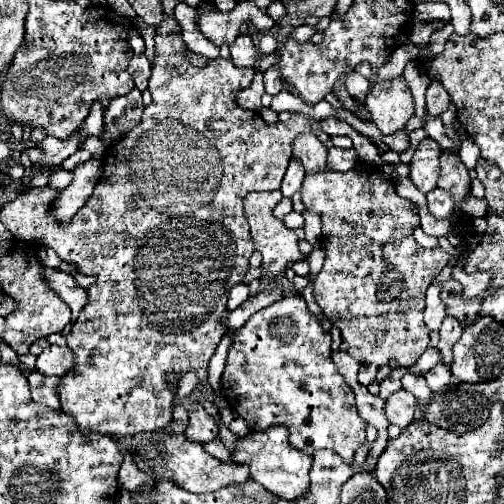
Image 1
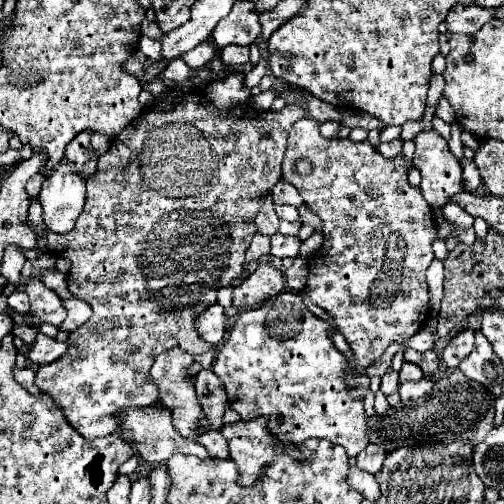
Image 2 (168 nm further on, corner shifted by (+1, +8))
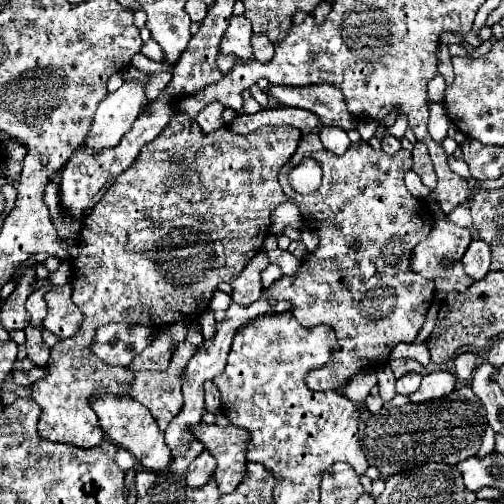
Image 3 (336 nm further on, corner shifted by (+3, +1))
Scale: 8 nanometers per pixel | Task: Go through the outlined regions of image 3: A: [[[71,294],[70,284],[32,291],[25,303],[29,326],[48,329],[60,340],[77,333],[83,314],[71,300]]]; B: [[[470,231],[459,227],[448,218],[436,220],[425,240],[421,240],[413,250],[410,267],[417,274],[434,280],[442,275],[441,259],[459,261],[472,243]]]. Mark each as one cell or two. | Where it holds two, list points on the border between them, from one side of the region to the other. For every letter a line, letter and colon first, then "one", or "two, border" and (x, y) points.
A: two, border (48, 288), (43, 293), (46, 313), (41, 322), (42, 327)
B: one

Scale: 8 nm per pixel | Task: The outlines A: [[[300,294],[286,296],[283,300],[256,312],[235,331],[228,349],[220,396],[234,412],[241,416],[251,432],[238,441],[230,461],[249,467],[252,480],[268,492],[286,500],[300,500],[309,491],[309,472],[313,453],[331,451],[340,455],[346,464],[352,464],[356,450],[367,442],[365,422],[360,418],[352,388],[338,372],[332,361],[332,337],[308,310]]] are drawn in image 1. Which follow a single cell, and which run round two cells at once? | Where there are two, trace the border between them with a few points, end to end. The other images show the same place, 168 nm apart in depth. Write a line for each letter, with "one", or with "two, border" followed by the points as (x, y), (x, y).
A: two, border (251, 431), (281, 424), (287, 430), (289, 443), (310, 457)

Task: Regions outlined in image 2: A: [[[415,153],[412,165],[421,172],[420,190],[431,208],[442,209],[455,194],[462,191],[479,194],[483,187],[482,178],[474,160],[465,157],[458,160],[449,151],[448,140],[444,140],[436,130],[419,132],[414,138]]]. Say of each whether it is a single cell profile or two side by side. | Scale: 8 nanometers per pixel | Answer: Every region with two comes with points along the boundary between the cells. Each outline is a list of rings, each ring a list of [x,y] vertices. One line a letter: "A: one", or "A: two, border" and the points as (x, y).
A: two, border (459, 160), (461, 182), (464, 190)

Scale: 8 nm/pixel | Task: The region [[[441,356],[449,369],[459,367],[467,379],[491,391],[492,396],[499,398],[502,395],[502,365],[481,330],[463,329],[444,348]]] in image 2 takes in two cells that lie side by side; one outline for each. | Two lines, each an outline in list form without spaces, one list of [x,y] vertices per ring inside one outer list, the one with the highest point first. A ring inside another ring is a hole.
[[[463,329],[457,337],[454,337],[441,353],[441,360],[449,369],[458,368],[462,360],[474,350],[476,338],[473,331]]]
[[[481,330],[474,332],[475,344],[474,350],[467,359],[459,363],[460,372],[463,372],[467,379],[475,381],[491,391],[492,396],[499,398],[502,395],[503,370],[498,356],[493,352],[491,343]]]

